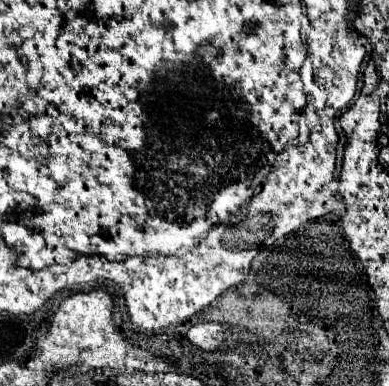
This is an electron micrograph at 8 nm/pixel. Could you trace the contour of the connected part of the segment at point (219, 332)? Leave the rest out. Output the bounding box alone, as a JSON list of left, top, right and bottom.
[186,323,224,351]

